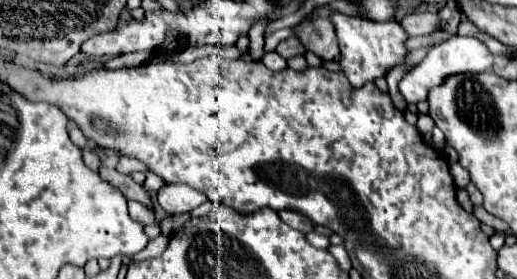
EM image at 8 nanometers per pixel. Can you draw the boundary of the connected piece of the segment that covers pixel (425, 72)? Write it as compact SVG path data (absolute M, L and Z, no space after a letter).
M455 35L449 37L447 41L435 45L427 57L415 65L401 81L399 81L399 91L405 97L407 103L417 103L427 99L427 91L435 85L439 85L447 75L453 73L483 73L483 71L491 71L493 69L493 53L487 49L487 45L477 39L477 37L469 37L469 35Z

